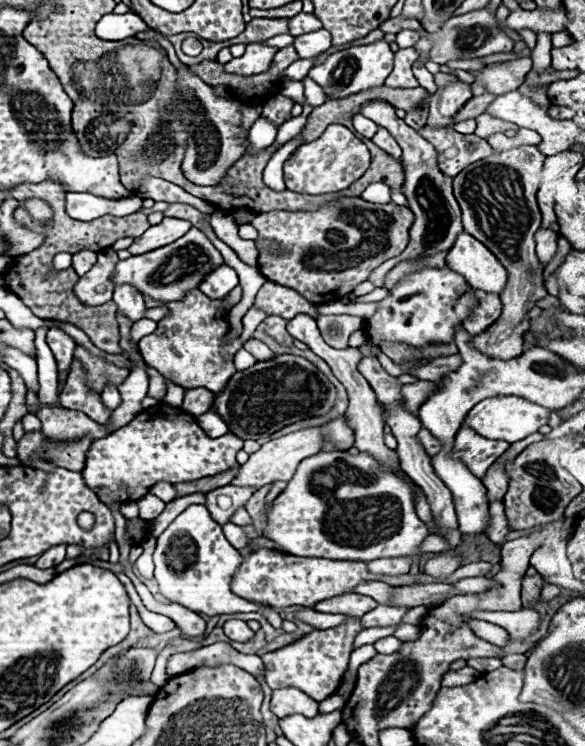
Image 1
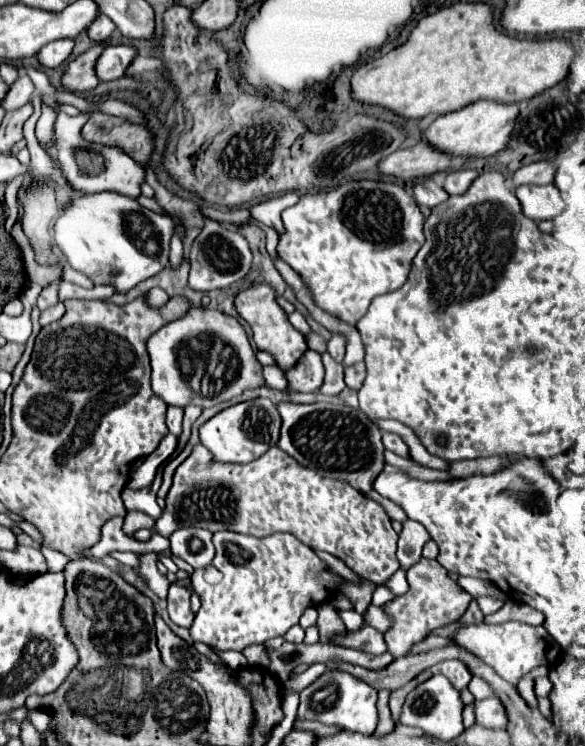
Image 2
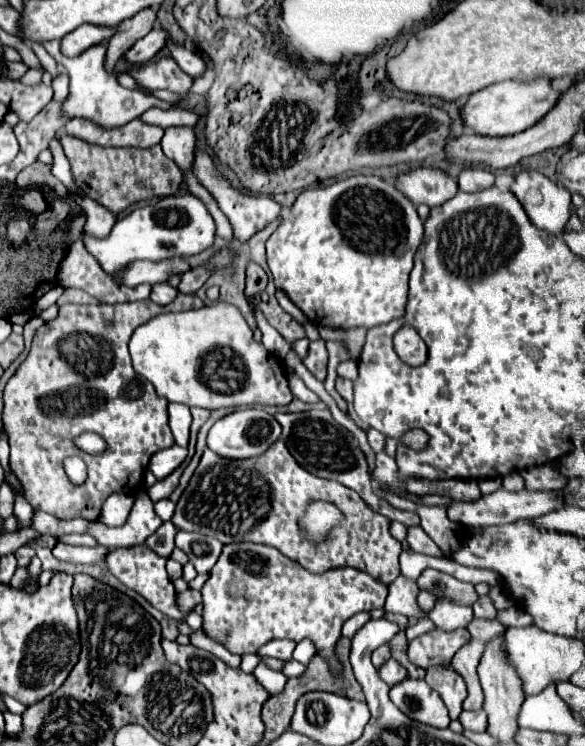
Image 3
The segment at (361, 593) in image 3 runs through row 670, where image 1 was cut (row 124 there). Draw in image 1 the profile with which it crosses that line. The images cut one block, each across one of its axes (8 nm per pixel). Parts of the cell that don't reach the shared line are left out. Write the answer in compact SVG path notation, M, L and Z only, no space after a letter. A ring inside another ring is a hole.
M342 124L328 126L322 136L314 142L302 144L302 148L296 148L296 154L292 154L284 164L284 182L286 188L300 194L326 194L326 192L338 192L348 188L352 182L356 182L366 168L370 166L370 154L368 148Z

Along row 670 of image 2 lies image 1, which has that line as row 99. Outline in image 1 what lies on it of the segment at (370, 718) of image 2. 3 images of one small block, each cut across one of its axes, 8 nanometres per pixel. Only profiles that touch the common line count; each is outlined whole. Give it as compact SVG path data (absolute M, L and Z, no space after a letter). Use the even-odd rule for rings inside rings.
M380 40L370 46L358 46L330 54L330 58L322 66L316 66L308 72L308 78L312 78L318 86L322 86L326 100L342 100L362 90L384 86L384 80L388 78L392 68L394 68L394 52L390 50L388 42Z

